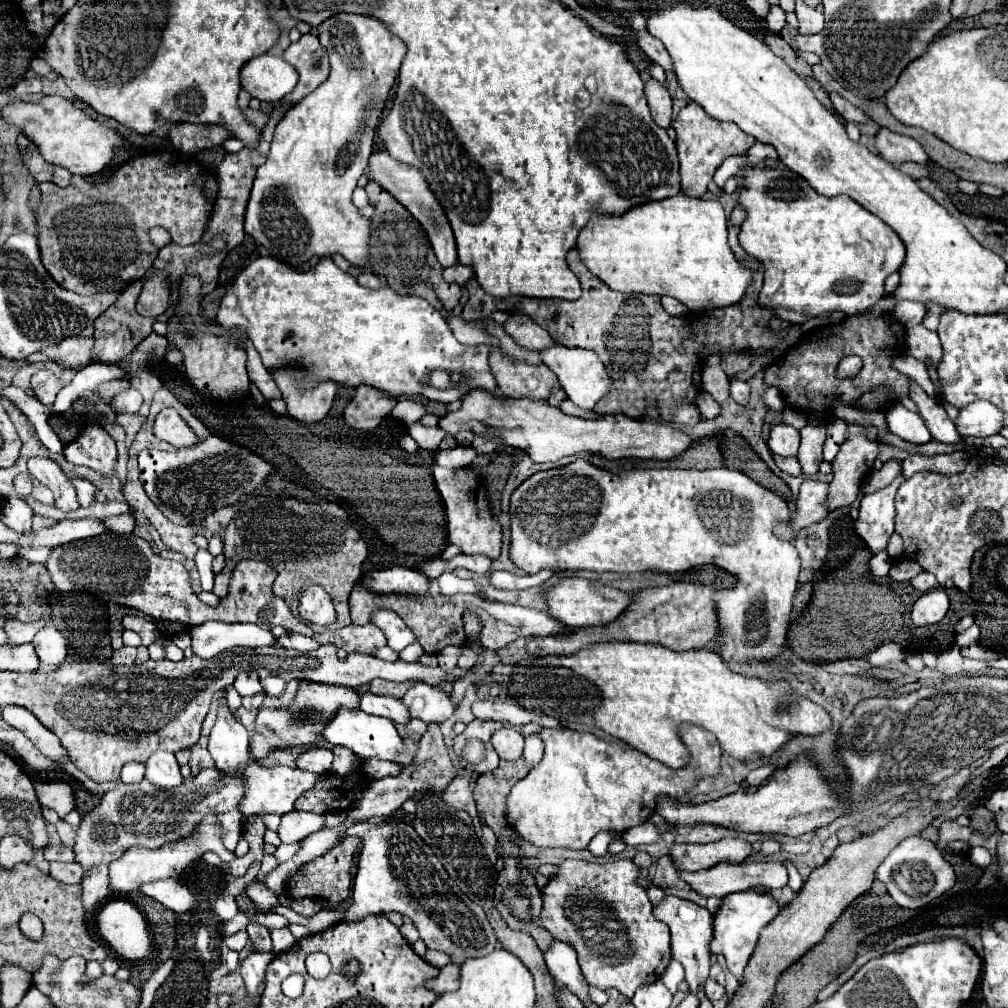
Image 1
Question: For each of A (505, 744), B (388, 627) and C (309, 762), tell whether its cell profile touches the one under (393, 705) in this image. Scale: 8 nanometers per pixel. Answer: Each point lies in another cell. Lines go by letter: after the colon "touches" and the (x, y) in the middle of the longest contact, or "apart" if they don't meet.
A: apart
B: apart
C: apart

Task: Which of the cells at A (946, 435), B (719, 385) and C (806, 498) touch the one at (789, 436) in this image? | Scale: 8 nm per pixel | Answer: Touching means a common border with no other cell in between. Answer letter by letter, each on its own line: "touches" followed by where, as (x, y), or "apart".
A: apart
B: apart
C: apart

